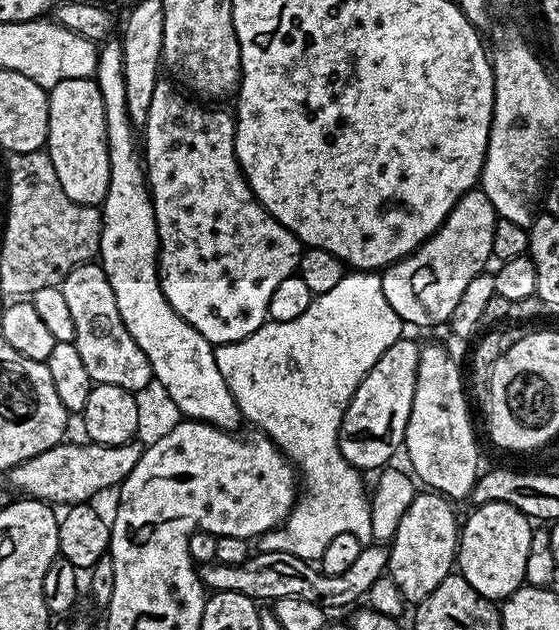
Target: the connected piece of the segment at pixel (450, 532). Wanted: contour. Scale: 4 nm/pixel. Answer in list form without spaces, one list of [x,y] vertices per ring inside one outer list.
[[[430,489],[414,496],[407,511],[399,519],[392,542],[389,544],[390,562],[388,575],[398,586],[399,592],[410,605],[422,602],[446,575],[451,574],[456,563],[460,519],[454,516],[455,504],[444,495]]]

